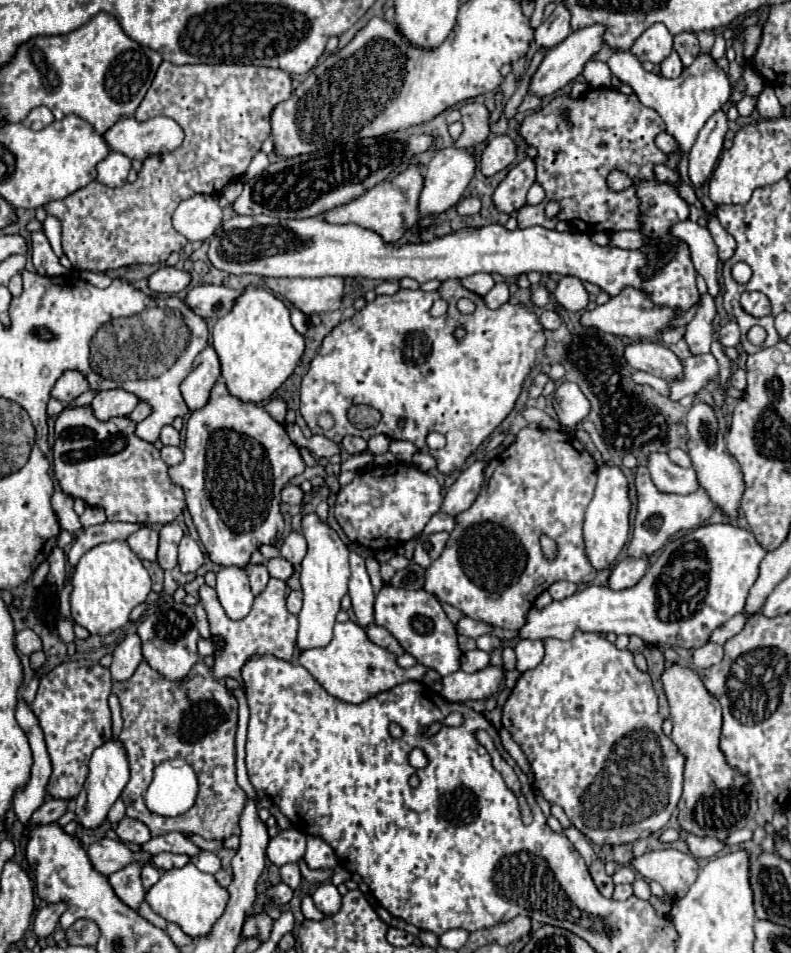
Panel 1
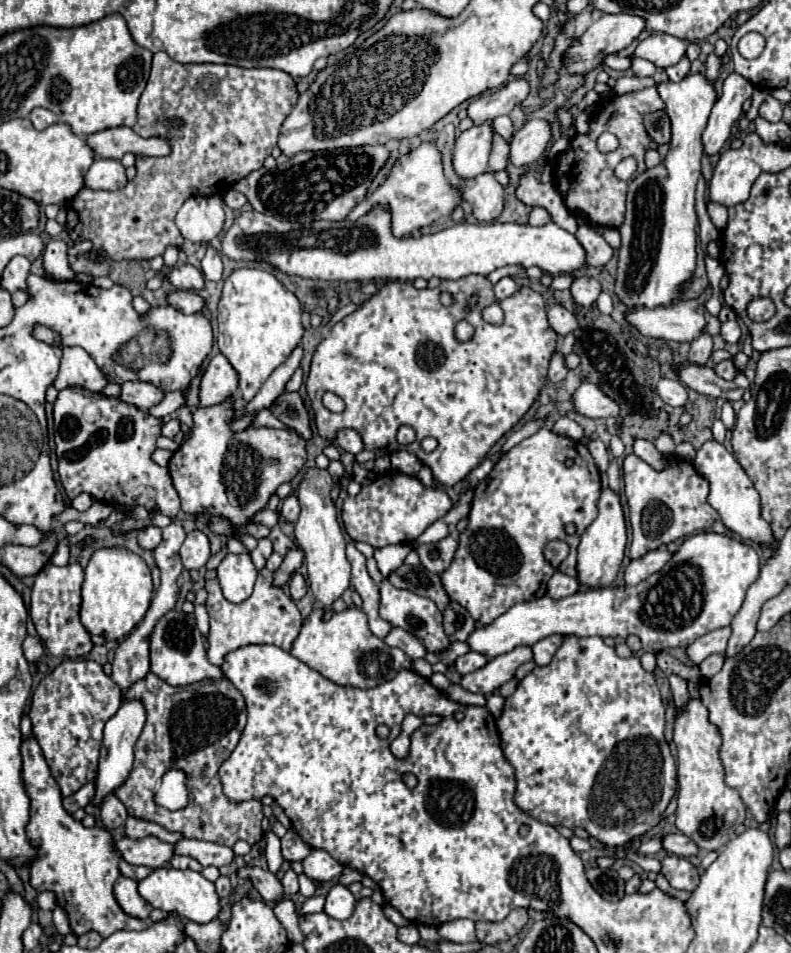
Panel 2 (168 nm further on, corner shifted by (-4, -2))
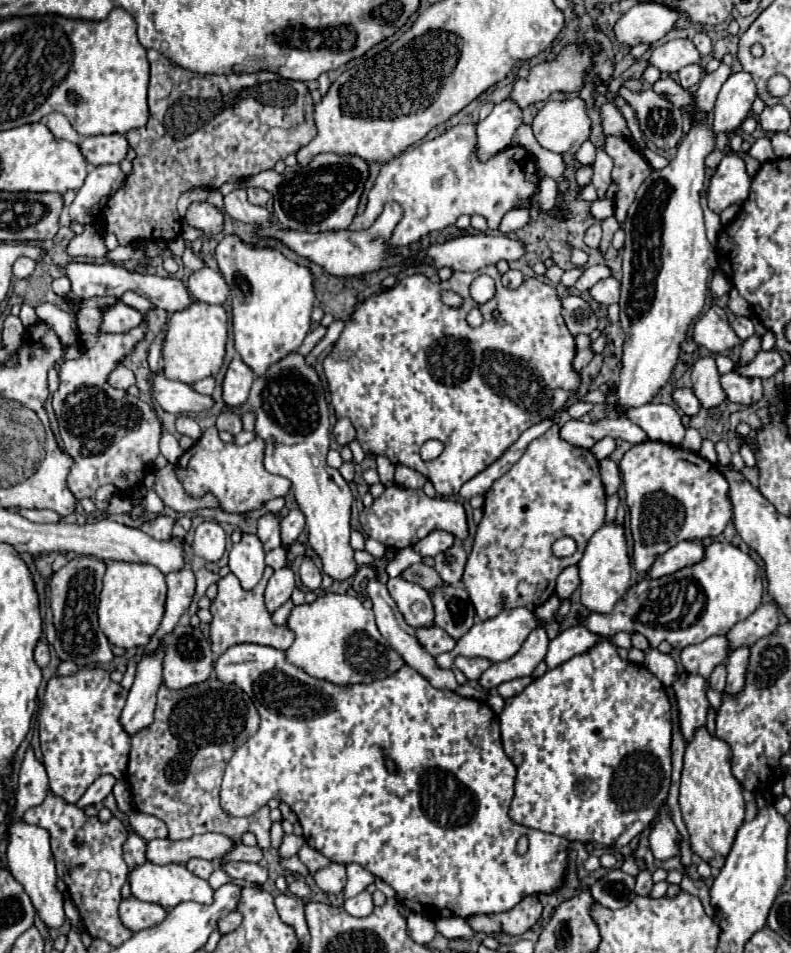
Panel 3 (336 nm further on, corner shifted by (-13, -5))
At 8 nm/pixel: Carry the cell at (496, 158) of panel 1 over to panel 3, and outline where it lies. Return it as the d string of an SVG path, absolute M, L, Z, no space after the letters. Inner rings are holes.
M581 98L563 102L547 102L533 120L533 134L537 142L555 154L575 154L589 138L591 120Z

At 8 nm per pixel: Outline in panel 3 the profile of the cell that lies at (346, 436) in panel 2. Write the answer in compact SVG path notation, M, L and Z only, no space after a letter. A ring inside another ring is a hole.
M339 418L337 424L335 424L335 428L333 428L333 434L335 434L335 440L339 444L343 444L343 446L349 444L349 442L353 442L357 438L355 428L351 426L351 420L349 418Z

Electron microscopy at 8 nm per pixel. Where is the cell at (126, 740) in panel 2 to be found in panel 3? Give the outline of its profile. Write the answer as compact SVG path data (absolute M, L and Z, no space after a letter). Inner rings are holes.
M163 646L153 654L145 656L137 666L135 682L129 690L127 704L121 712L121 726L129 736L135 736L139 730L145 730L155 720L155 694L161 686L161 660Z

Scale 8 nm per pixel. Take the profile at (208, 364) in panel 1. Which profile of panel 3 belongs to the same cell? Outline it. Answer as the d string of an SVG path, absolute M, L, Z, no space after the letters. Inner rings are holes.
M235 356L227 368L227 374L225 374L225 380L223 380L223 400L225 400L225 406L229 408L235 408L235 406L241 406L247 396L249 396L249 390L251 390L251 384L253 384L253 372L249 366L245 366L245 362Z

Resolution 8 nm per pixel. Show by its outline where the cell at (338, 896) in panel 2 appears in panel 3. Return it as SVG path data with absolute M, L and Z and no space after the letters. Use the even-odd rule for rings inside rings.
M365 890L353 898L347 898L345 904L343 904L343 910L355 918L363 918L363 916L369 916L373 912L373 900L371 900L371 894Z

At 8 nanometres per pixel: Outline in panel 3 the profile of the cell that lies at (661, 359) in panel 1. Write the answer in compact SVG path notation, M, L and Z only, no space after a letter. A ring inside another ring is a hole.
M735 372L721 376L721 386L729 402L737 402L743 406L749 406L753 402L759 402L763 396L763 386L759 378L743 378Z

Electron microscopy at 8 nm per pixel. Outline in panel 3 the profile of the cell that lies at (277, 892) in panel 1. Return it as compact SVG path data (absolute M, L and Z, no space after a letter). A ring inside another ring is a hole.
M229 862L225 866L221 866L229 876L251 882L251 884L265 884L269 878L269 870L265 866L259 864L247 864L247 862Z

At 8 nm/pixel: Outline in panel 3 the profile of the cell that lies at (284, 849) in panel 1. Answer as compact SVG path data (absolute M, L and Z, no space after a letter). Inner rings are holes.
M307 842L301 846L301 850L297 852L297 856L299 856L299 860L309 868L311 874L317 872L319 868L325 868L325 866L331 862L329 858L325 858L323 854L319 854L315 848L311 848Z

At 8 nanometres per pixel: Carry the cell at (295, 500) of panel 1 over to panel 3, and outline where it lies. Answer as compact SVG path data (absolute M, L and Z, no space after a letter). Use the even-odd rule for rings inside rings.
M299 508L289 510L289 514L285 518L281 518L281 540L283 540L283 544L295 542L303 528L305 528L303 512Z

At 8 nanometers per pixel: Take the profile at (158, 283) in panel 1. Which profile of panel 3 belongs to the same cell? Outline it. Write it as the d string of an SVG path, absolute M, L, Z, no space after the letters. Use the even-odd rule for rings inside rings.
M207 266L189 276L187 290L195 300L205 304L223 304L229 294L229 286L223 276Z

